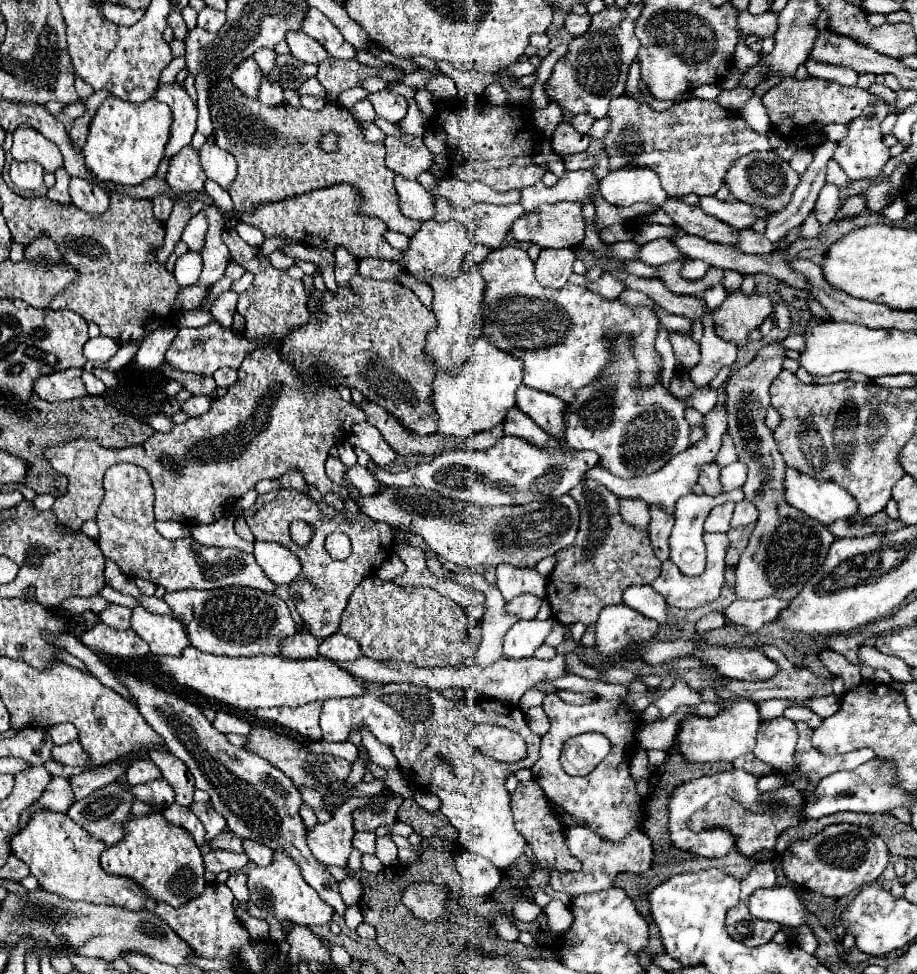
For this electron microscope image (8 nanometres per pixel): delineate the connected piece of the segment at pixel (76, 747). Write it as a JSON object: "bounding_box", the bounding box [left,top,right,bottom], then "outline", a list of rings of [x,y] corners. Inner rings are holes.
{"bounding_box":[53,740,87,766],"outline":[[[73,740],[63,746],[53,748],[53,760],[65,764],[65,766],[85,766],[87,764],[87,752],[83,752],[83,746],[79,740]]]}

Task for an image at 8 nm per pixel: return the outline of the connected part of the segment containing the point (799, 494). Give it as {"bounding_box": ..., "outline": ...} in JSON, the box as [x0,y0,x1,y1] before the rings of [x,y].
{"bounding_box":[785,466,857,524],"outline":[[[791,466],[785,468],[785,500],[807,516],[831,524],[857,512],[855,498],[833,480],[815,480]]]}

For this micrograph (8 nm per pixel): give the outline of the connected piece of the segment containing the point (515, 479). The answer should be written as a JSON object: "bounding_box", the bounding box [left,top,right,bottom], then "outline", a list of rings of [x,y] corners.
{"bounding_box":[373,436,599,506],"outline":[[[503,436],[501,442],[485,452],[441,452],[431,462],[417,464],[405,472],[393,474],[377,468],[373,476],[389,486],[419,486],[431,492],[439,492],[439,496],[451,496],[451,500],[463,500],[481,506],[523,506],[567,494],[585,478],[585,474],[597,464],[597,460],[599,456],[595,452],[573,452],[573,456],[563,456],[563,452],[541,450],[525,440]]]}

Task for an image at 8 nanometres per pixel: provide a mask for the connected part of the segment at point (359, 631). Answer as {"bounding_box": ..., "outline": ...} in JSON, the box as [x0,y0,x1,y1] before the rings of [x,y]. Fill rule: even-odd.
{"bounding_box":[339,576,481,668],"outline":[[[379,576],[365,578],[349,596],[347,608],[341,614],[339,632],[359,642],[363,656],[385,662],[385,660],[399,660],[411,662],[419,668],[435,668],[435,666],[457,666],[465,658],[473,658],[481,638],[473,636],[471,628],[475,622],[465,614],[465,610],[455,604],[451,598],[441,596],[433,588],[413,588],[413,586],[399,586],[395,582],[385,582]]]}

